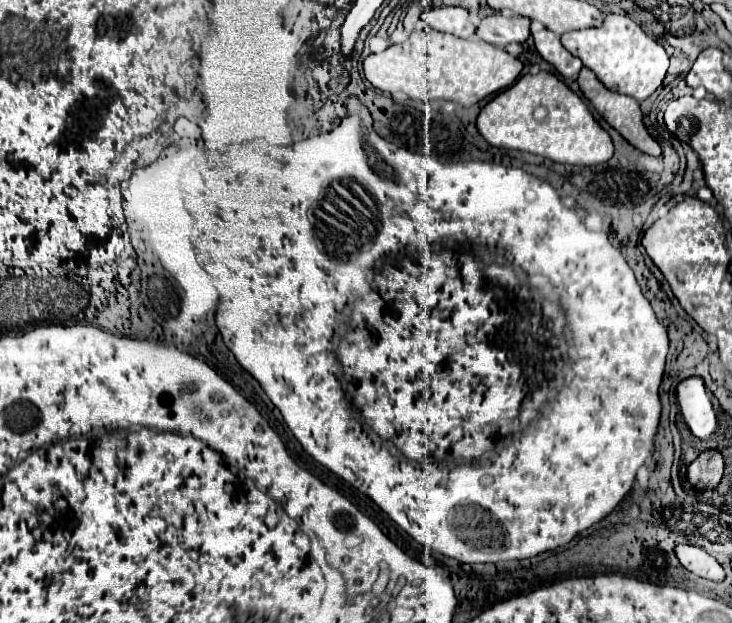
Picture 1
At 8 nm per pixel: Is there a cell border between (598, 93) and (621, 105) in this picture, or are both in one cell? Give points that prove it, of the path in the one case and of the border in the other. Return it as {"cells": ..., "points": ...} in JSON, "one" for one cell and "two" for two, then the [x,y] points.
{"cells":"one","points":[[610,96]]}

